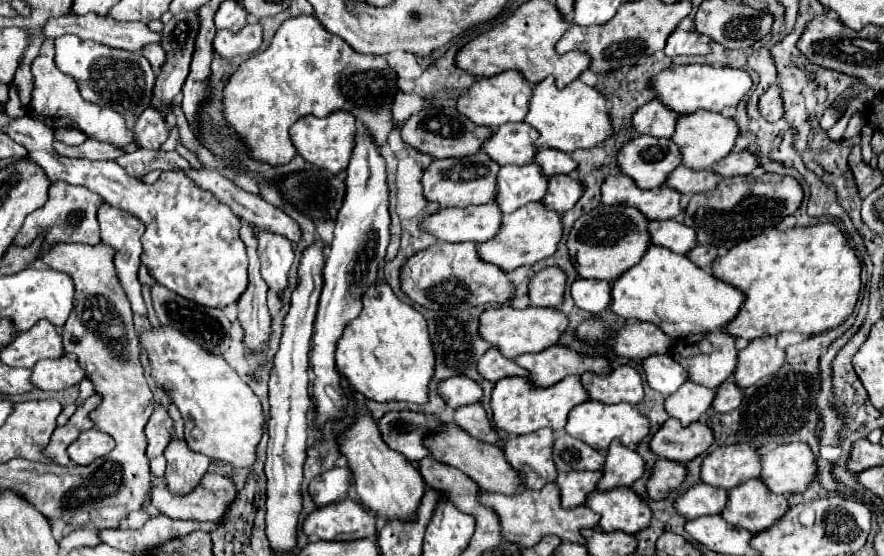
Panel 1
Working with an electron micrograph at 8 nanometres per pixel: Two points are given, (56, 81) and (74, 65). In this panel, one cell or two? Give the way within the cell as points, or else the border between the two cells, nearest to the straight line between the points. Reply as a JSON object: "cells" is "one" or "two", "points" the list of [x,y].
{"cells":"two","points":[[55,40],[54,60],[56,66],[78,83],[82,98],[98,106],[112,108],[112,110],[119,112],[125,118]]}

